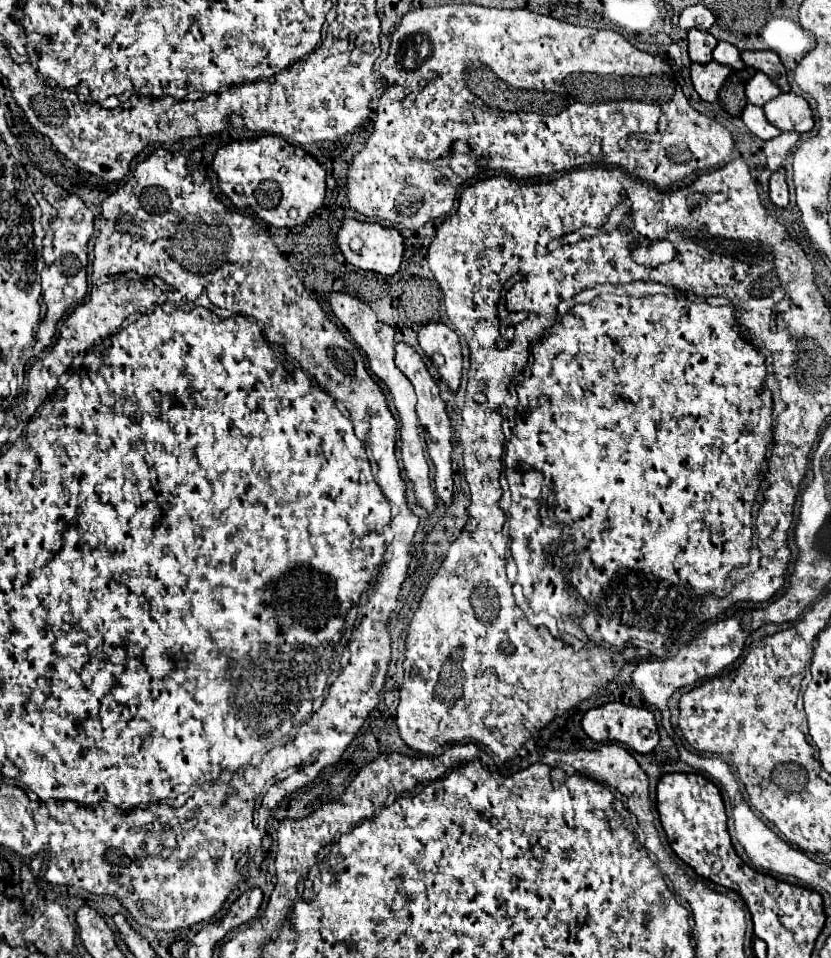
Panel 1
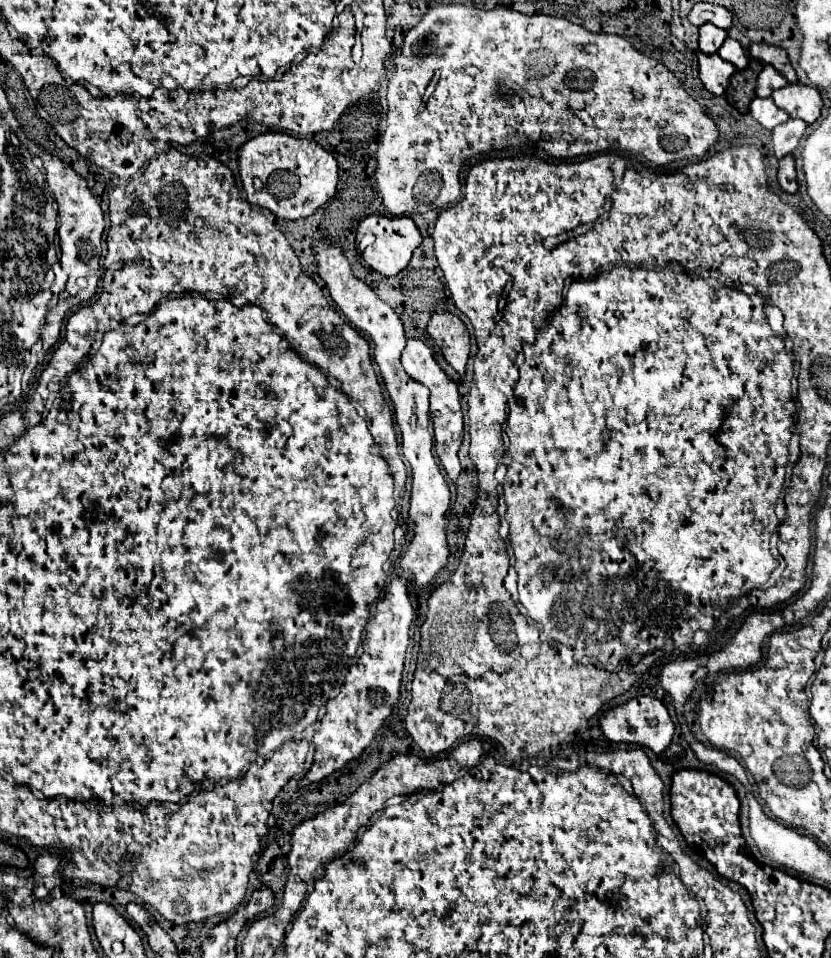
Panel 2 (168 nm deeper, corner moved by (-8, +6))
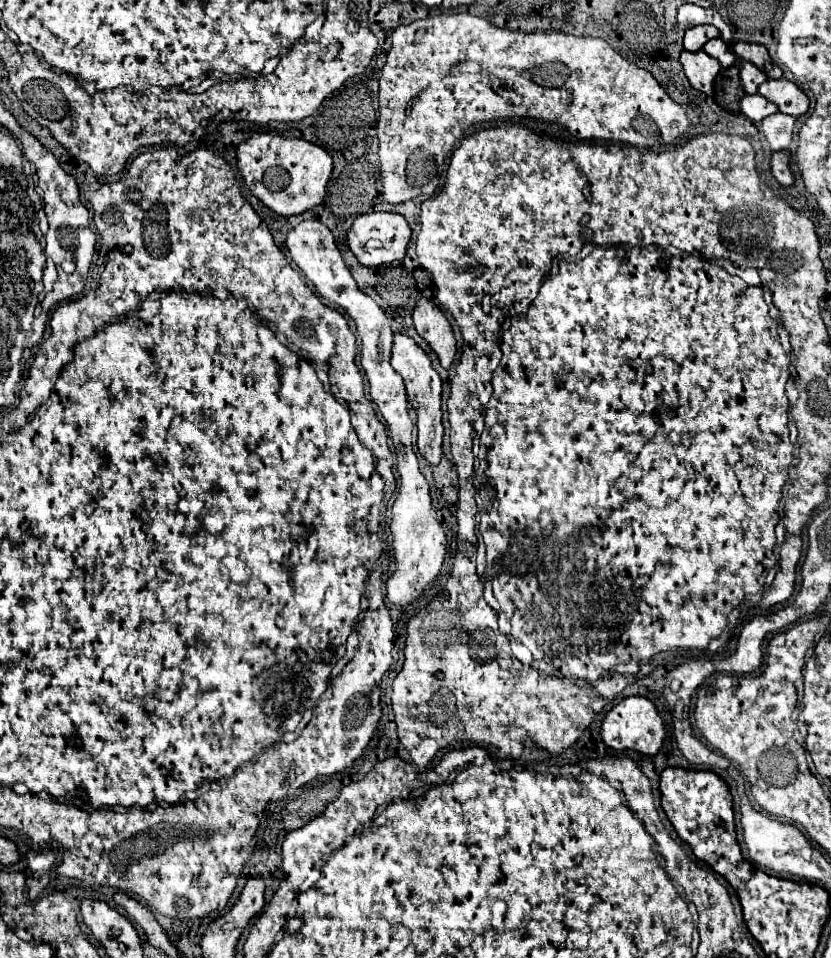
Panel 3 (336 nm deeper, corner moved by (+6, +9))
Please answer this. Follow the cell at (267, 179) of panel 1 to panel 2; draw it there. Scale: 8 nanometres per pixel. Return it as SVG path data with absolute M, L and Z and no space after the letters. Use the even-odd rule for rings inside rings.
M265 133L253 137L241 147L239 177L251 205L265 207L277 217L289 221L313 215L337 193L339 167L335 157L315 141L295 139L285 133Z

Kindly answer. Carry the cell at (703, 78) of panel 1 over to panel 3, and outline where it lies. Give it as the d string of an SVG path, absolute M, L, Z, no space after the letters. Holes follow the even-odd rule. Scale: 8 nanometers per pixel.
M683 50L681 64L683 64L687 80L691 82L691 86L695 90L701 90L707 96L713 94L713 82L721 70L721 64L717 60L707 56L703 50L699 50L699 52Z

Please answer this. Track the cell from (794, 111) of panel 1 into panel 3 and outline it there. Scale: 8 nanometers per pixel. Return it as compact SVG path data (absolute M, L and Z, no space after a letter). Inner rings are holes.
M779 78L779 80L767 80L759 86L759 94L773 102L779 112L789 116L801 116L809 108L809 100L805 92L791 80Z

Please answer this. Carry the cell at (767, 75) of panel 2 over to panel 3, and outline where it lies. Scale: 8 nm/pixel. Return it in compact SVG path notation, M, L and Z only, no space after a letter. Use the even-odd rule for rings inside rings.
M743 62L739 76L741 76L743 88L747 94L757 94L757 88L767 80L767 74L763 70L759 70L757 66L753 66L751 62Z

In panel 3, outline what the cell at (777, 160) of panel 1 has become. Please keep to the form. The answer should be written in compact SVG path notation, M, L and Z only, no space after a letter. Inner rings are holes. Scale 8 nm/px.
M781 112L765 118L761 122L761 130L771 146L771 150L787 150L791 144L791 136L793 136L793 126L795 126L795 118L793 116L785 116Z

